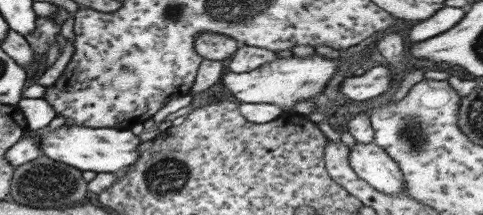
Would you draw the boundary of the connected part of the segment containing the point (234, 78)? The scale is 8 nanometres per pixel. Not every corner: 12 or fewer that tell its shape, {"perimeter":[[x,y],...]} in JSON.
{"perimeter":[[316,53],[229,71],[222,84],[240,103],[289,112],[322,98],[339,58]]}

